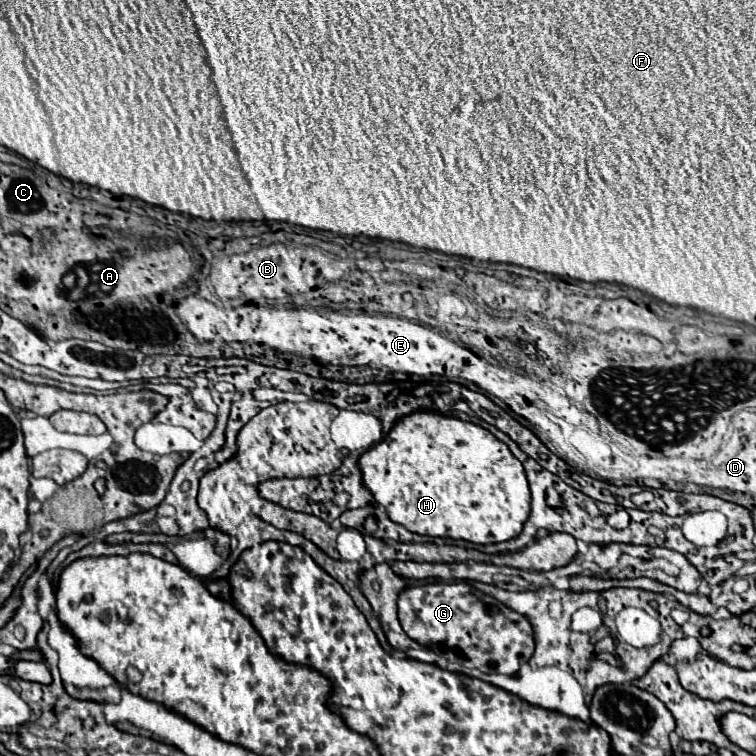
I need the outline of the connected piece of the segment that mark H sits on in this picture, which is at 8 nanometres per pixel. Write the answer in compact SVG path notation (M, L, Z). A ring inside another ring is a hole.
M416 411L410 415L400 417L394 427L388 431L388 435L374 447L370 447L368 451L364 451L358 457L358 467L362 471L362 481L364 485L370 489L370 493L374 495L376 503L380 503L388 517L394 523L404 525L408 531L418 533L418 535L430 535L430 537L450 537L450 539L464 539L464 541L472 541L472 543L500 543L500 541L508 541L512 537L516 537L522 531L522 525L526 521L526 517L530 515L530 489L528 489L528 479L524 473L522 463L512 455L512 451L508 449L508 445L504 445L502 441L498 441L488 429L462 421L458 417L448 417L442 415L440 411Z

